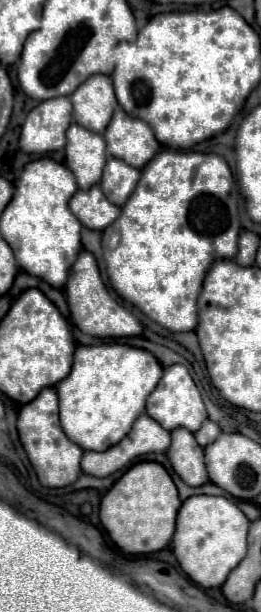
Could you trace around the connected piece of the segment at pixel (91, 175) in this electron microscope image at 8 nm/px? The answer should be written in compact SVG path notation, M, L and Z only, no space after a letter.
M73 122L67 130L65 160L81 190L89 190L93 184L99 184L103 166L107 162L103 136Z

